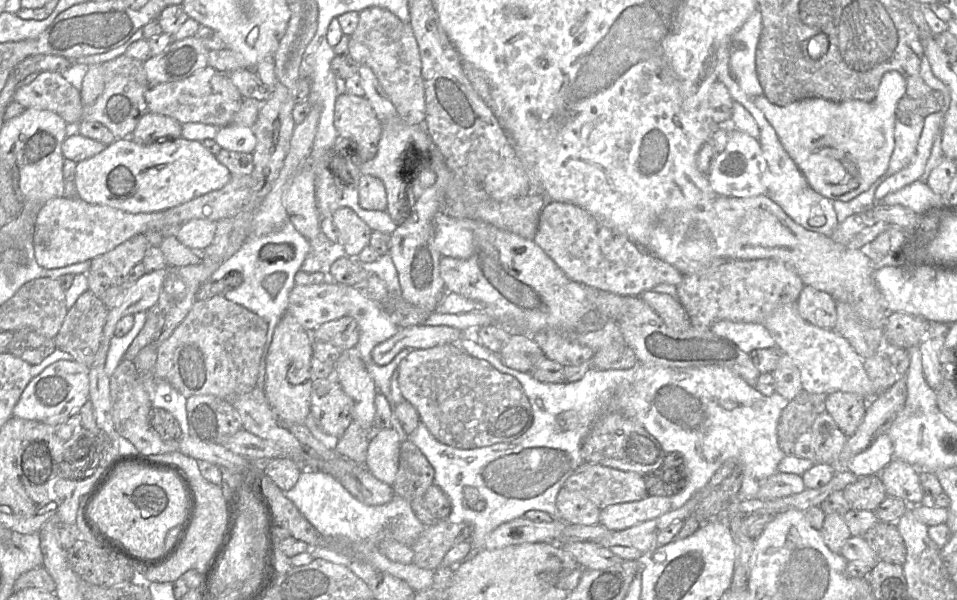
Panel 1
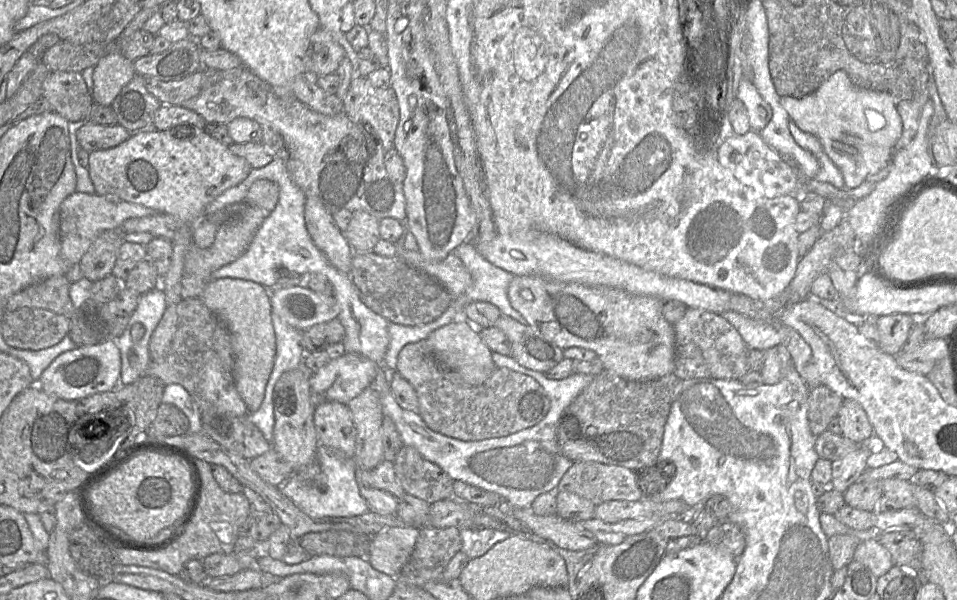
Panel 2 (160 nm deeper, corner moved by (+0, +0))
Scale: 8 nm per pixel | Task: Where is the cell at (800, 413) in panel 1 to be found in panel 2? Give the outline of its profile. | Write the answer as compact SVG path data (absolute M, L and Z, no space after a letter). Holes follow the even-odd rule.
M824 385L810 388L808 422L814 436L827 430L830 420L838 415L844 398Z

